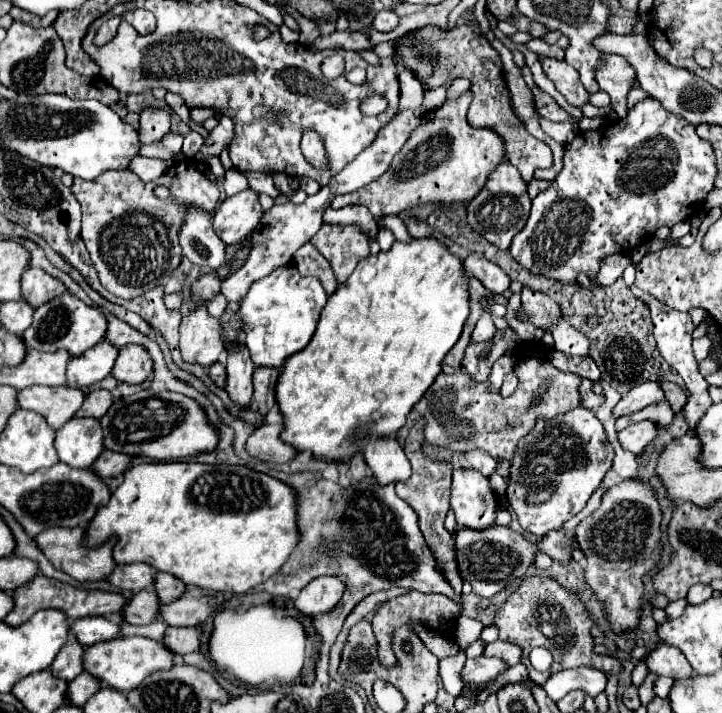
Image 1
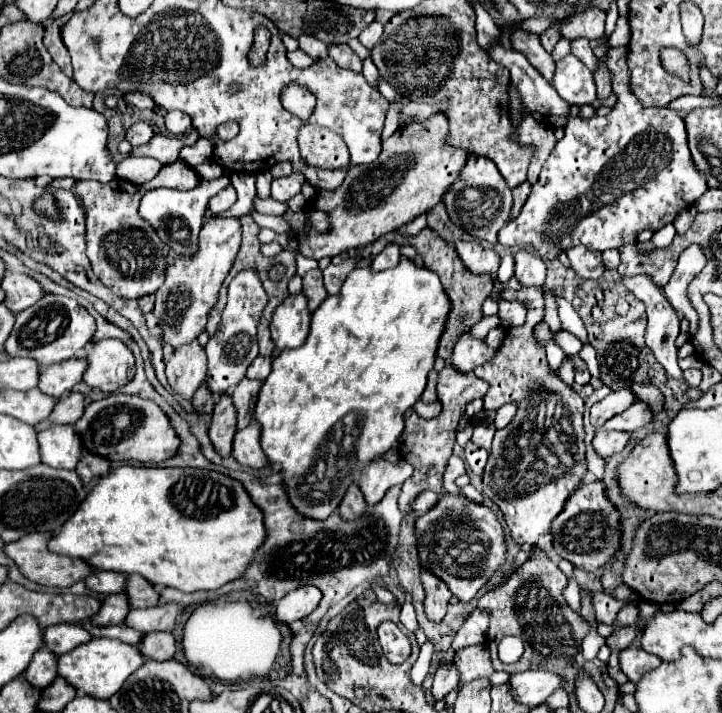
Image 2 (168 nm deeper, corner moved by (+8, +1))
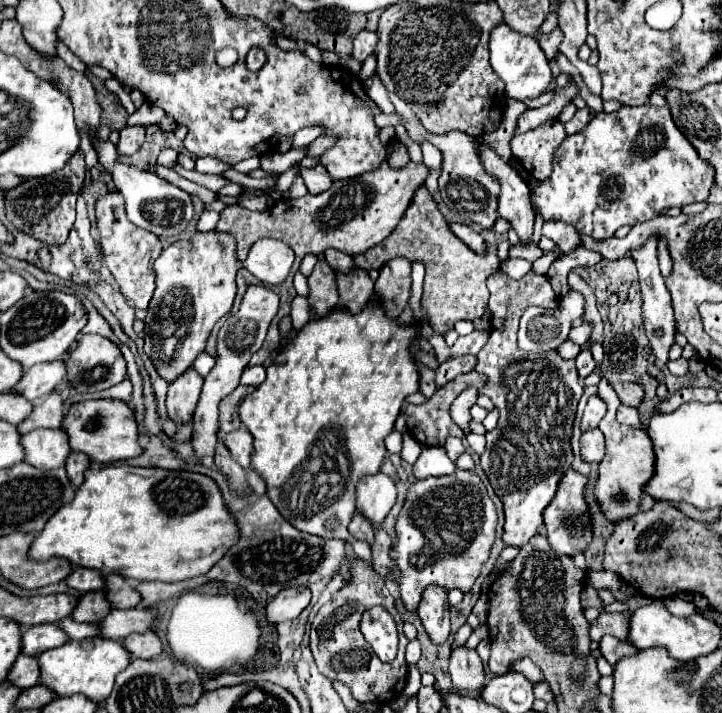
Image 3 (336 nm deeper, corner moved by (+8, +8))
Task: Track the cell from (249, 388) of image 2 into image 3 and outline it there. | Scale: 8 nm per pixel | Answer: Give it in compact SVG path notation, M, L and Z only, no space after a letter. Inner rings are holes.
M237 386L229 396L225 396L219 404L219 430L221 432L231 432L235 428L235 416L239 410L239 404L243 402L245 396L249 396L255 388L253 386Z

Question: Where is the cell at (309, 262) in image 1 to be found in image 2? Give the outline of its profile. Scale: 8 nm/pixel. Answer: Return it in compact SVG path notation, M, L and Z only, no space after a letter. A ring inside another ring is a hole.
M313 269L313 271L305 273L305 277L303 277L303 293L307 297L309 313L313 313L325 301L327 291L323 287L323 273L321 273L321 269Z

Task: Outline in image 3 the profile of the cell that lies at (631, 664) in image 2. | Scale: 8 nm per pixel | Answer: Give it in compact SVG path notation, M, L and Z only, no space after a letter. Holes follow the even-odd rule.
M603 636L599 642L599 650L603 654L603 658L615 666L621 658L625 656L635 656L639 650L629 642L629 640L619 640L615 636Z

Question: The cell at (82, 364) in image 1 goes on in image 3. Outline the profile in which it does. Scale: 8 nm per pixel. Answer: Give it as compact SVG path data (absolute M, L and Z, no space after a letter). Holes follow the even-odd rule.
M53 360L49 364L35 364L33 368L25 370L15 392L25 394L27 400L35 402L45 394L53 392L65 380L65 374L67 374L67 366L63 360Z

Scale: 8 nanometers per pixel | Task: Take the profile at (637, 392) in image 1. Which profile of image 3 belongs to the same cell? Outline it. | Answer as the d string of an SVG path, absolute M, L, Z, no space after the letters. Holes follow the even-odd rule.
M591 396L589 402L587 402L587 408L585 408L585 414L583 414L583 420L581 420L581 430L587 432L587 430L597 428L599 420L605 416L605 412L607 412L607 404L605 404L599 396Z

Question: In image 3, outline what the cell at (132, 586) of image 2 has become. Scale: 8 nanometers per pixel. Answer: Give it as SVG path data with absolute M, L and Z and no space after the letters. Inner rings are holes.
M107 574L105 586L113 608L135 608L143 600L141 594L133 586L129 586L121 574Z

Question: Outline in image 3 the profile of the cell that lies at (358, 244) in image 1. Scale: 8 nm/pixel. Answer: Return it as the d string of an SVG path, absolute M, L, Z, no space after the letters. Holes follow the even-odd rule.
M353 268L347 274L337 272L335 280L337 280L337 290L339 290L339 302L351 308L351 312L361 310L361 306L373 292L373 280L363 268Z

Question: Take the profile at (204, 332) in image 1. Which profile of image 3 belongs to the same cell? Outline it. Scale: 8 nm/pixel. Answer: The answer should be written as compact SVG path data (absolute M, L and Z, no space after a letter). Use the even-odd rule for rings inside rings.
M189 366L181 376L169 382L169 392L167 392L167 410L169 418L175 422L187 422L189 416L193 414L193 408L197 406L199 394L201 394L203 378L201 374Z

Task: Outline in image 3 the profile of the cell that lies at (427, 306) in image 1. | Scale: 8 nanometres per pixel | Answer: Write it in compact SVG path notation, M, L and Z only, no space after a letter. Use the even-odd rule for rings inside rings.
M375 294L367 300L367 304L353 314L347 306L339 306L333 308L327 316L311 320L305 328L301 328L297 332L297 336L285 344L271 366L267 366L267 378L261 386L257 386L257 390L247 396L239 408L239 416L241 422L249 428L249 432L253 434L253 466L257 472L261 472L265 484L267 484L267 496L271 498L271 502L277 506L277 510L281 512L281 516L285 516L285 520L289 520L297 530L301 532L309 532L309 534L317 534L321 538L341 538L347 540L351 538L351 534L347 532L347 524L355 512L355 484L359 482L361 476L365 474L375 474L381 466L381 460L385 456L385 444L383 438L393 430L395 420L401 414L401 406L405 402L405 398L409 394L419 392L419 370L417 370L417 358L411 352L411 346L415 342L421 340L421 326L415 320L409 320L405 326L401 326L397 322L397 318L389 318L385 308L381 308L379 300L375 298Z

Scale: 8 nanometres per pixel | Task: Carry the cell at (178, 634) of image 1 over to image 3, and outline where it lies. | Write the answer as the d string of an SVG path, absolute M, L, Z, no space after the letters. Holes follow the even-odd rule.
M149 630L149 632L143 632L143 634L133 634L129 638L125 638L125 648L137 656L137 658L157 658L163 654L163 644L161 644L161 638Z

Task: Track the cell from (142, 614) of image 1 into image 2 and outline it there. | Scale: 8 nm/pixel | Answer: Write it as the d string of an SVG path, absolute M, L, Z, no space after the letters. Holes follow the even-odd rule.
M125 593L107 595L101 601L101 611L97 611L97 615L93 615L91 625L95 625L95 627L119 625L119 623L125 621L127 613L129 613L129 603L127 603L127 595Z

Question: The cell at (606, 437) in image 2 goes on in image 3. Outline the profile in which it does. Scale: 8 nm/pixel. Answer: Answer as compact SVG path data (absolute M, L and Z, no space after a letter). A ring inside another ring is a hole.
M593 428L591 432L585 432L581 436L581 456L585 462L601 462L605 456L605 436L599 428Z

